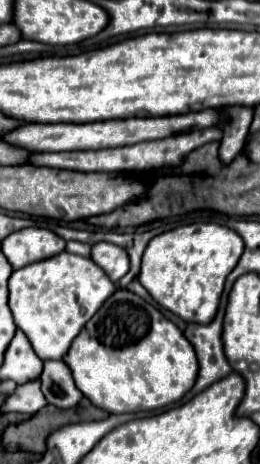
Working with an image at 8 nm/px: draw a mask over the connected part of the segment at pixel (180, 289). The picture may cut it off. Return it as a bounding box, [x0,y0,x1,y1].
[138,222,244,324]

